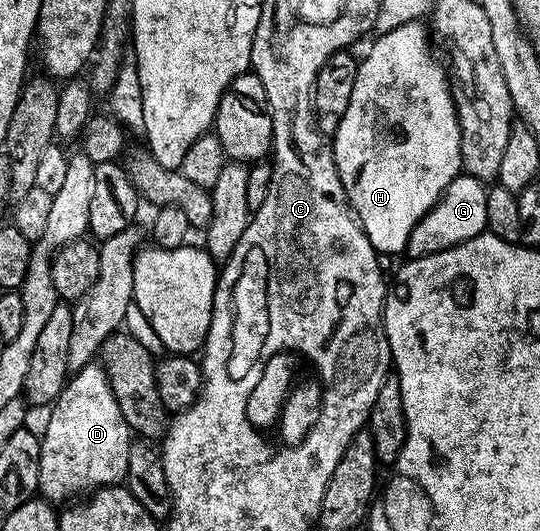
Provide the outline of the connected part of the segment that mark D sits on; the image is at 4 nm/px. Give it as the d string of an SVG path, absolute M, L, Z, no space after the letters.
M90 362L80 371L75 372L65 382L59 397L51 404L49 411L52 412L48 415L48 424L45 425L44 431L42 430L40 440L39 494L47 502L64 505L85 493L91 493L101 487L120 485L127 480L134 432L126 425L122 417L122 409L118 409L118 401L112 392L112 380L108 378L107 371L99 362Z

